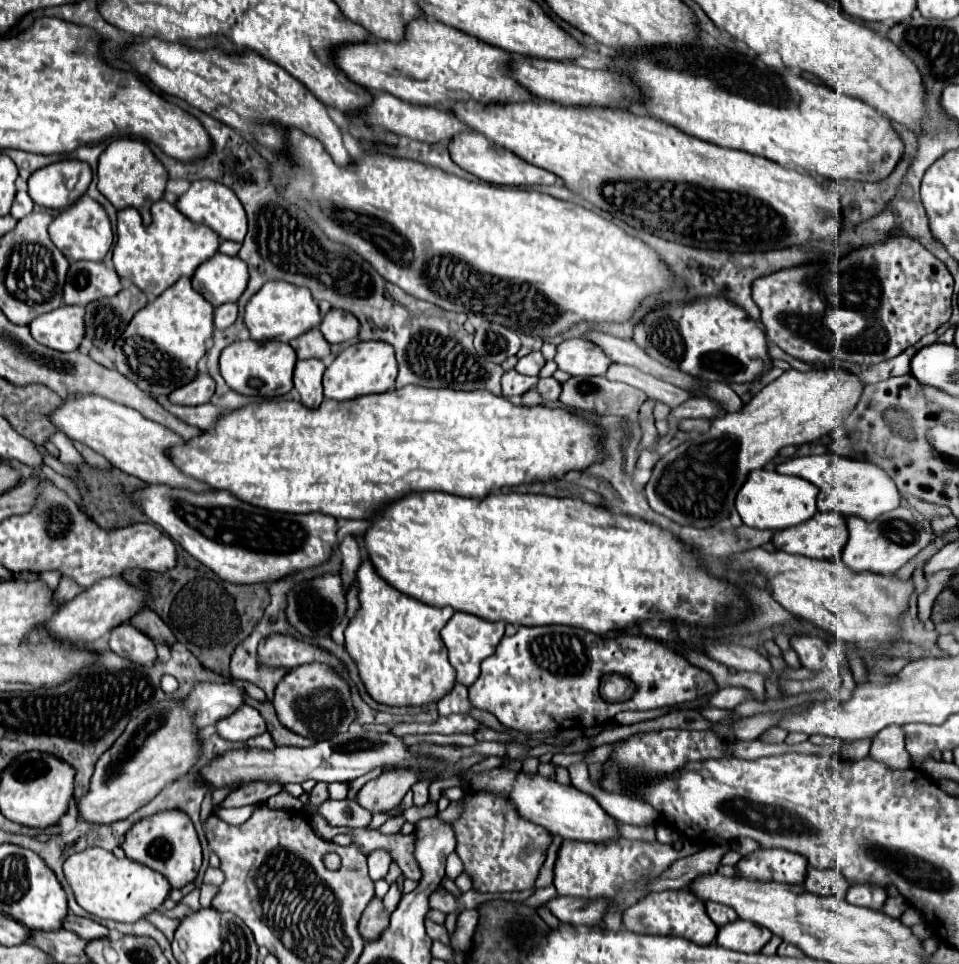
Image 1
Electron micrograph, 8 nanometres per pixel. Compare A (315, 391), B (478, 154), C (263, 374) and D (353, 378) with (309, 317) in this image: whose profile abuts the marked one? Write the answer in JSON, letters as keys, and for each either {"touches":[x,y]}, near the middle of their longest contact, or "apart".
{"A":"apart","B":"apart","C":{"touches":[269,339]},"D":"apart"}

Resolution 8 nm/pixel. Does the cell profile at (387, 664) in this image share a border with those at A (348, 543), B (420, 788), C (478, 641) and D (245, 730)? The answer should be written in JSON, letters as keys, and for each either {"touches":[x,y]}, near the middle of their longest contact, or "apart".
{"A":{"touches":[358,567]},"B":"apart","C":{"touches":[446,648]},"D":"apart"}

